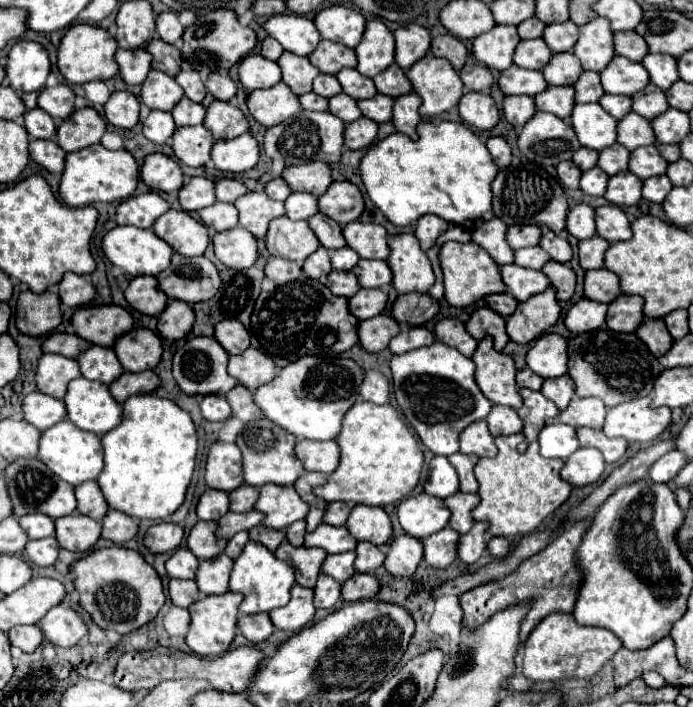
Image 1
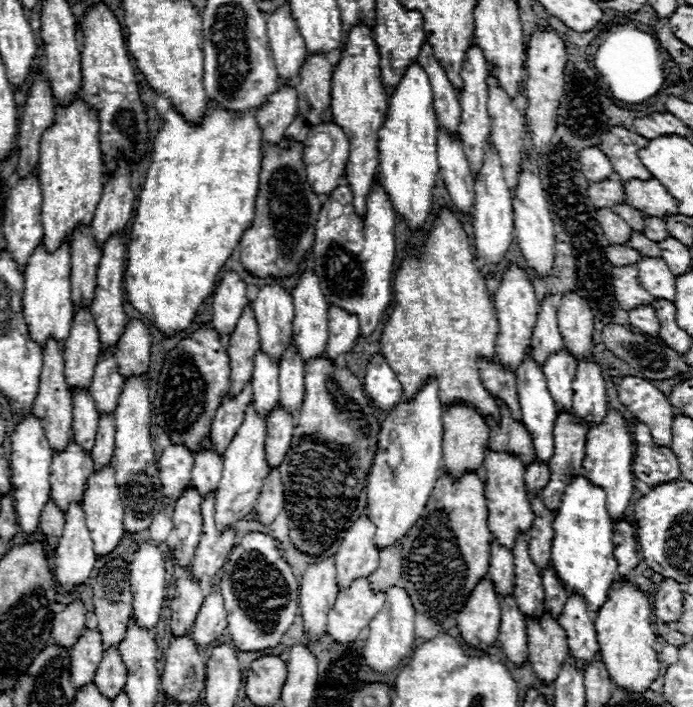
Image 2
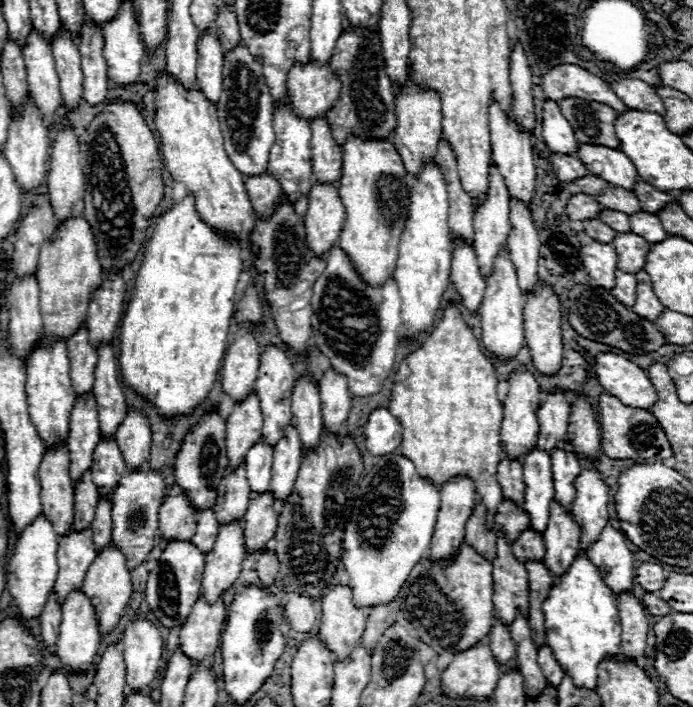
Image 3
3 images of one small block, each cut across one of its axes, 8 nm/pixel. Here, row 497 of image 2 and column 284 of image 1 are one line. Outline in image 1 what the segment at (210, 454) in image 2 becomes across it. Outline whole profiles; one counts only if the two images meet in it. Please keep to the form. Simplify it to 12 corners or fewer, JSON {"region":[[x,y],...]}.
{"region":[[306,192],[288,196],[286,216],[308,220],[318,212],[318,198]]}

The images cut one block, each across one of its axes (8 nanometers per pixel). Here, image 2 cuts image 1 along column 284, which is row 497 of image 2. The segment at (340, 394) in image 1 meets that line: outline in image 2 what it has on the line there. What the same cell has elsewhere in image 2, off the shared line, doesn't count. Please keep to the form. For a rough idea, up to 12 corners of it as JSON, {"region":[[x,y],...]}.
{"region":[[430,380],[382,422],[366,480],[374,544],[404,538],[442,474]]}

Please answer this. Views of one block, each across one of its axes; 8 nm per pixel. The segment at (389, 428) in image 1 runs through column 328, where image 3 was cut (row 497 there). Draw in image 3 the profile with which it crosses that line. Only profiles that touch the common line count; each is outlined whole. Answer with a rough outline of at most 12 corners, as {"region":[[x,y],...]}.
{"region":[[454,304],[398,368],[398,452],[502,502],[496,370]]}

